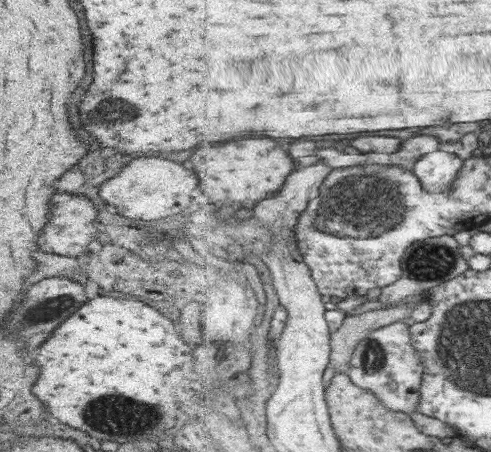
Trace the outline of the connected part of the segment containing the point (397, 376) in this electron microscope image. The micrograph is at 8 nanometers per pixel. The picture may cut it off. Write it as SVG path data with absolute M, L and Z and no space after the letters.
M396 322L362 336L349 363L349 377L366 390L372 390L388 409L402 413L418 413L422 397L425 365L421 353L415 348L411 325Z

